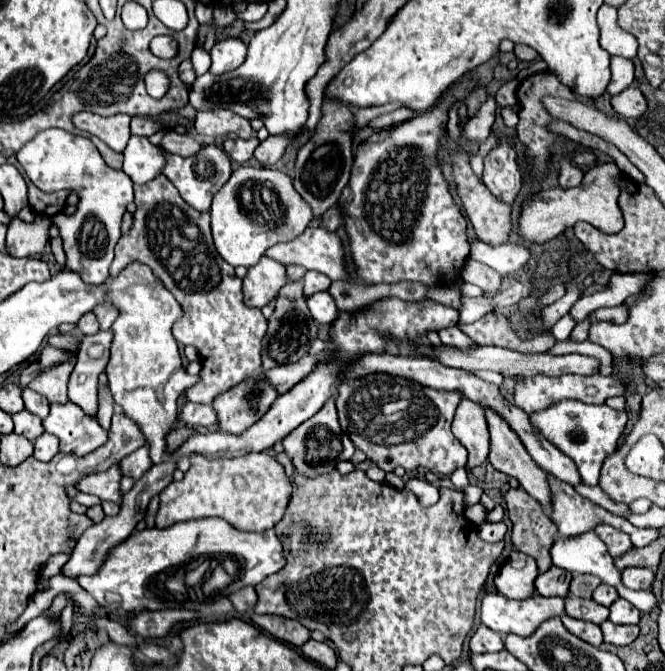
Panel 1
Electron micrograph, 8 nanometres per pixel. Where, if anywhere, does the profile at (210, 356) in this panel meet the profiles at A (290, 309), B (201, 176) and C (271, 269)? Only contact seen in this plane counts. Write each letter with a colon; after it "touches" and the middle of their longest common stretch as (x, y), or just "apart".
A: touches (261, 345)
B: touches (181, 196)
C: touches (243, 298)

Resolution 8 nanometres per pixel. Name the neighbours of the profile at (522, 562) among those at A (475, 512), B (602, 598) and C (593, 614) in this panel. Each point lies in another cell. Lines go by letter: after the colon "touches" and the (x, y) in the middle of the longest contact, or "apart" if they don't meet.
A: apart
B: apart
C: apart

